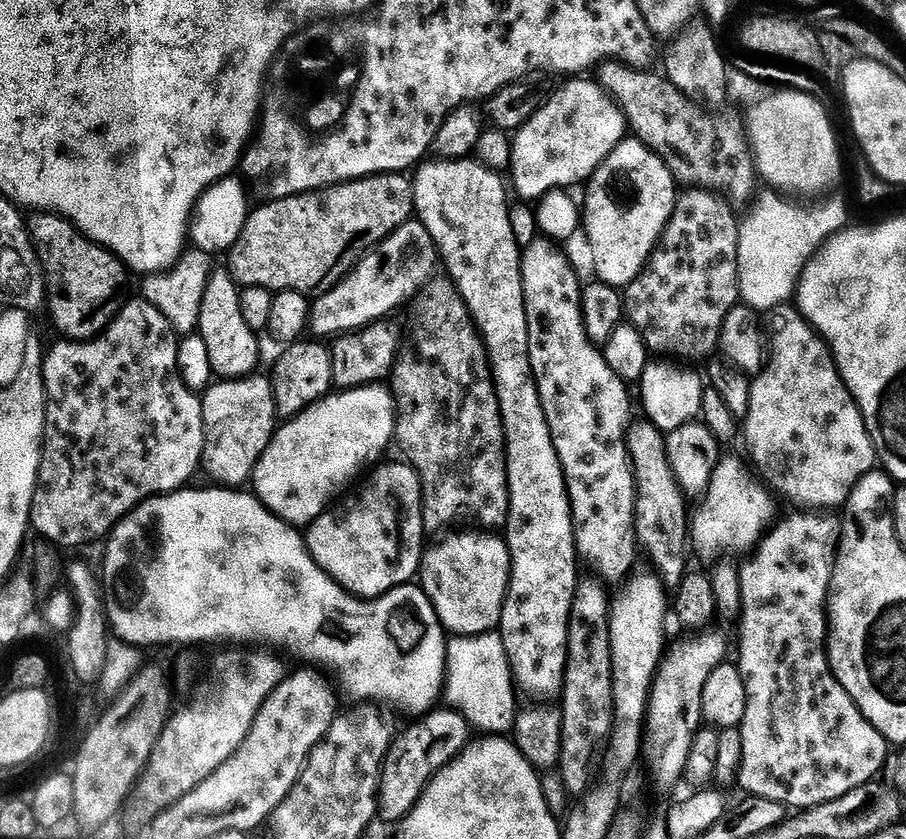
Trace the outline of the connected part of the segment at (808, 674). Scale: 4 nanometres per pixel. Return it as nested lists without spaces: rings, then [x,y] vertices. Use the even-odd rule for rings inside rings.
[[[812,510],[801,511],[801,516],[788,516],[780,520],[760,540],[756,553],[742,564],[740,568],[741,598],[738,617],[740,617],[740,660],[738,667],[744,678],[745,690],[748,695],[744,720],[739,724],[742,736],[742,754],[738,765],[740,784],[757,800],[769,800],[772,803],[783,804],[788,810],[805,810],[818,807],[819,804],[842,798],[850,790],[863,784],[871,784],[876,775],[884,768],[888,760],[890,745],[887,738],[867,720],[858,710],[856,703],[842,690],[838,678],[834,678],[832,667],[828,661],[828,598],[832,591],[832,575],[836,565],[836,554],[840,547],[840,525],[832,514],[817,514]]]

